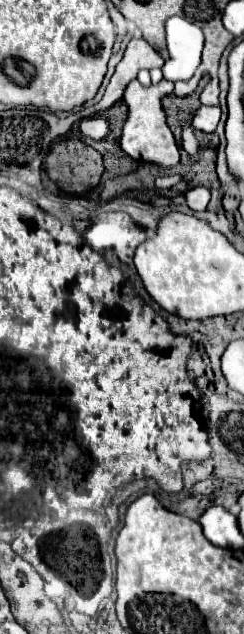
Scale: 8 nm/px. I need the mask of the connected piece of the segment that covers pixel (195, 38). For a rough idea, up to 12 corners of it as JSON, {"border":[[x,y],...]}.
{"border":[[167,20],[163,78],[189,80],[201,62],[203,32]]}

